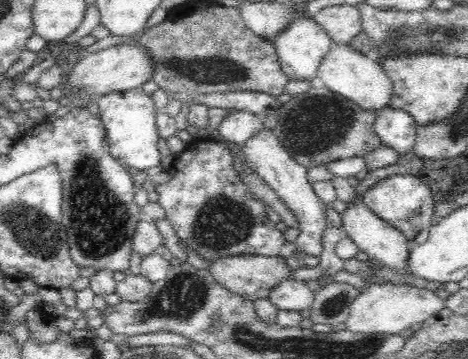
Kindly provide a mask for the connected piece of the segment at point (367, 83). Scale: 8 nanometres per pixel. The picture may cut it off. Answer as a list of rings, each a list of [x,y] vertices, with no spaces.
[[[350,44],[332,45],[329,54],[320,60],[315,75],[321,86],[326,87],[331,93],[355,102],[364,110],[377,112],[380,108],[389,106],[392,96],[390,77],[380,63],[352,48]]]

